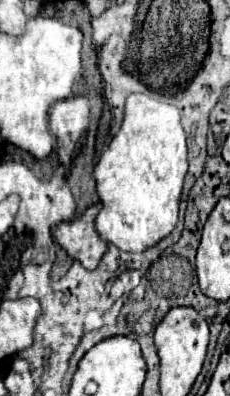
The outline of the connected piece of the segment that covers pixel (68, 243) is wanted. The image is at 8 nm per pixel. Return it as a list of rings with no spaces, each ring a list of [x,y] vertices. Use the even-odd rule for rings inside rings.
[[[94,204],[80,218],[62,222],[54,230],[56,242],[74,260],[80,260],[82,266],[88,270],[94,270],[100,264],[108,248],[108,244],[98,236],[96,226],[94,226],[94,218],[98,216],[100,210],[102,210],[102,204]]]

